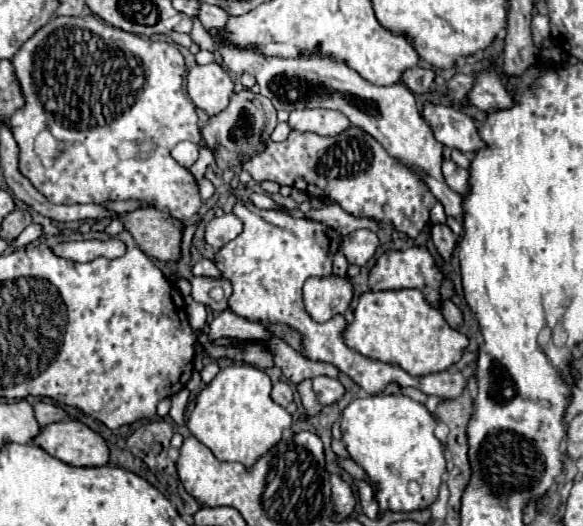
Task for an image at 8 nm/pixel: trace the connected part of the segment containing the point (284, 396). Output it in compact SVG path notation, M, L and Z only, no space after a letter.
M279 381L279 383L275 383L275 385L273 385L271 399L273 399L275 403L279 403L281 407L287 407L287 405L293 401L293 389L289 387L289 383Z

